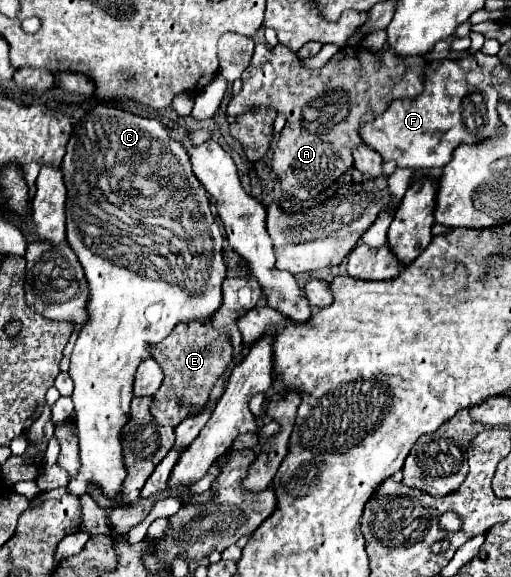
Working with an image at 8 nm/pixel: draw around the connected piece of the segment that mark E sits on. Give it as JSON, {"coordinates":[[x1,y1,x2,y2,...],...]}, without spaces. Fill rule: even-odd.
{"coordinates":[[182,322,176,324,168,338,152,346,152,358,164,372,162,386,152,396,152,416,154,420,158,420,158,424,176,428,182,420,186,420,186,416,190,416,190,412,202,412,206,402,210,400,216,378,220,378,220,374,232,360,230,334,224,330,216,330,210,322],[180,402,184,404,180,406]]}

